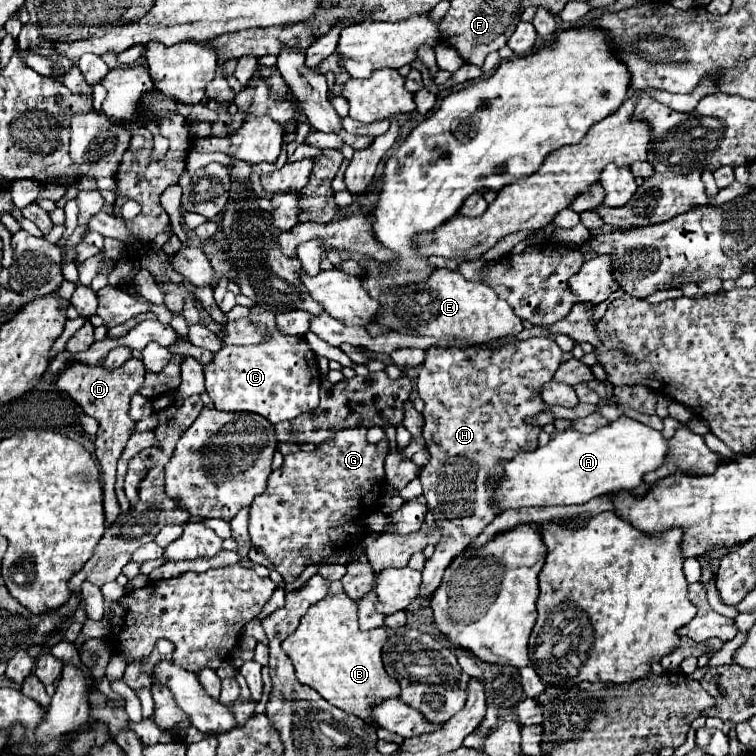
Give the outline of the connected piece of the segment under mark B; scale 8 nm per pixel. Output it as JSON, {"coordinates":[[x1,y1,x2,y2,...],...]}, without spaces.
{"coordinates":[[345,591,329,593,323,601,313,605,299,621,299,627,285,637,283,651,289,655,297,679,313,687,331,705,357,715,371,723,369,707,383,699,399,697,399,683,387,675,381,649,385,645,385,629,361,631,357,623,357,603]]}

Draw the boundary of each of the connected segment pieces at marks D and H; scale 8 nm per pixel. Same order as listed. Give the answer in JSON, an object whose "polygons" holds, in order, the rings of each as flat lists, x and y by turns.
{"polygons":[[[131,357,125,365,119,369,107,369,105,365,83,365,83,363,73,363,69,365,57,379,57,387,65,393,69,393,87,415,95,417,99,421,99,431,95,439,95,455,101,463,103,471,103,503,105,503,105,517,109,523,113,523,119,515,119,505,115,499,115,465,117,459,121,457,121,451,131,435,131,429,135,427,135,421,127,415,129,411,129,401,135,393,139,393,145,377,145,367,141,359]],[[531,337,495,349,485,345,469,349,427,349,425,365,417,377,417,391,425,401,423,439,431,453,431,459,421,469,419,479,423,485,423,497,427,499,427,505,435,515,439,529,443,531,443,539,435,545,433,557,427,559,419,593,433,593,439,587,443,571,449,567,449,563,495,519,497,511,493,509,493,497,499,481,503,479,503,461,511,461,519,453,537,449,541,427,529,423,529,419,543,411,545,403,539,397,539,391,543,383,551,381,555,369,561,365,561,355,563,351,549,337]]]}

